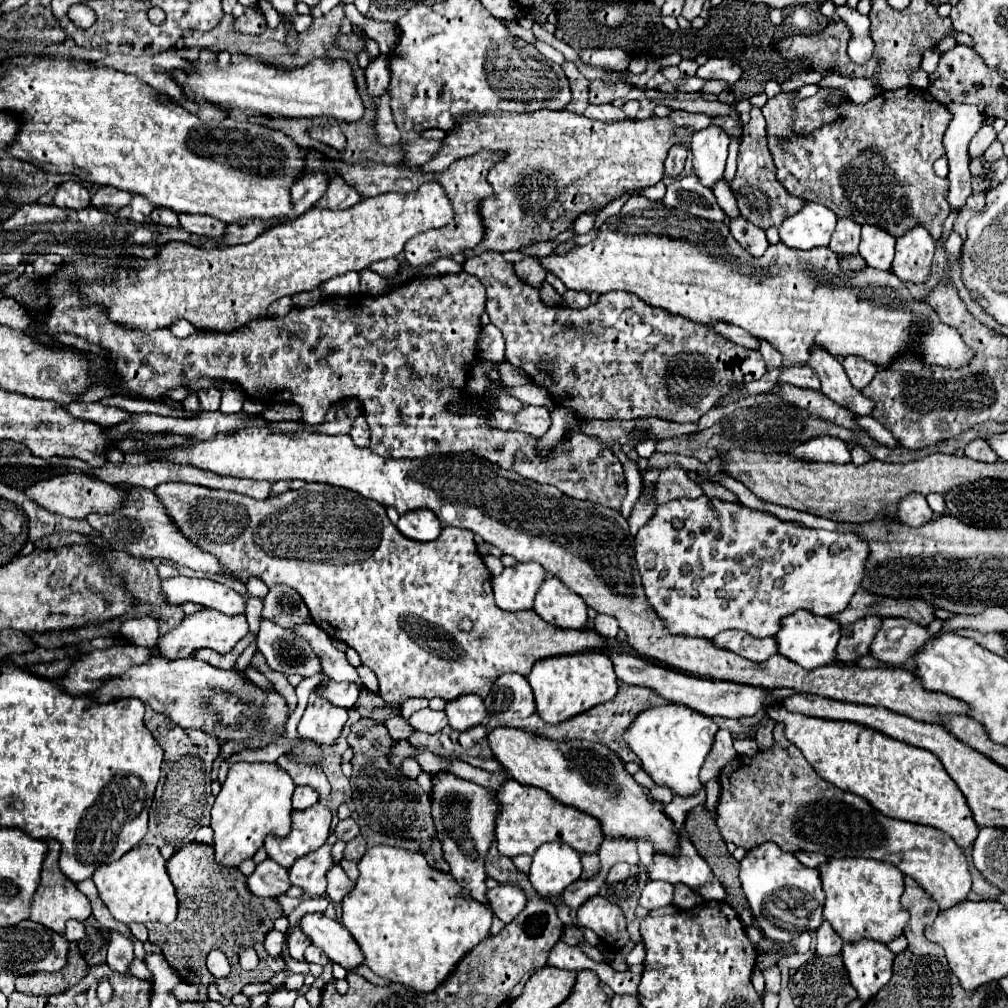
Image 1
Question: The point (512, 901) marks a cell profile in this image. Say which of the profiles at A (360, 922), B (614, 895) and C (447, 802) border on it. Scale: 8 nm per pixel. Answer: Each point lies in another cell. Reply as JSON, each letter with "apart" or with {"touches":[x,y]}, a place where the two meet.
{"A":{"touches":[490,908]},"B":"apart","C":{"touches":[487,897]}}

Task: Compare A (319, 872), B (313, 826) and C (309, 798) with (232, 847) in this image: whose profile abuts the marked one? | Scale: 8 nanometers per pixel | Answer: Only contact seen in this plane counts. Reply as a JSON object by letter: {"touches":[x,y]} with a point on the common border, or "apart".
{"A":"apart","B":{"touches":[280,836]},"C":{"touches":[291,797]}}

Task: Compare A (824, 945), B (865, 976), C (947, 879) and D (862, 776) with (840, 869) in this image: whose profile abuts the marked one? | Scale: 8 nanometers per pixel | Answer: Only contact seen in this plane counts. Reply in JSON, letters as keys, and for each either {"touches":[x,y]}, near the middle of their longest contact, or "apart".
{"A":{"touches":[835,930]},"B":{"touches":[868,937]},"C":{"touches":[873,859]},"D":"apart"}

